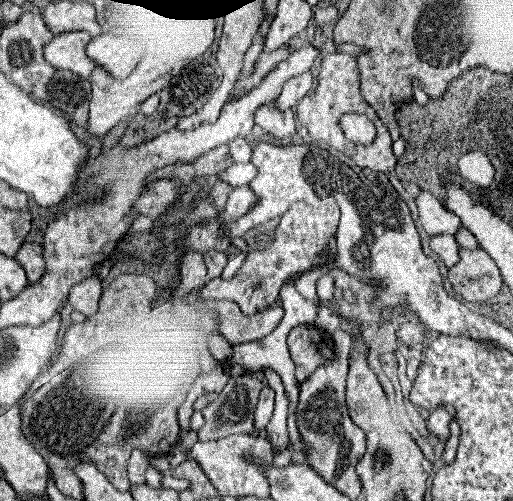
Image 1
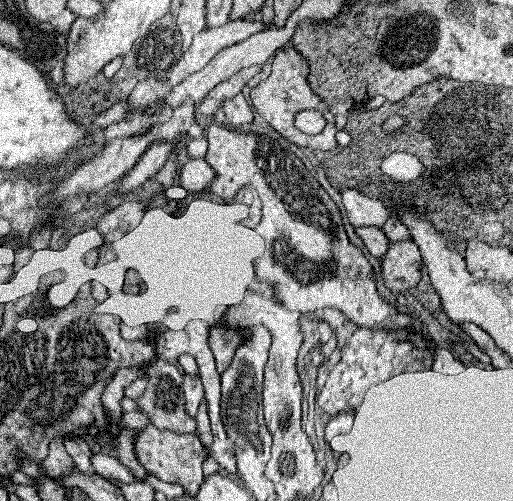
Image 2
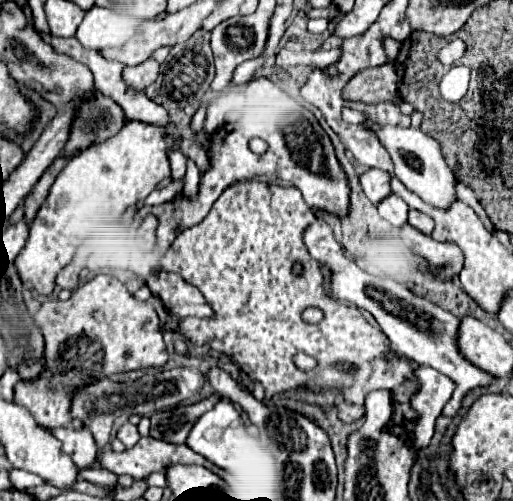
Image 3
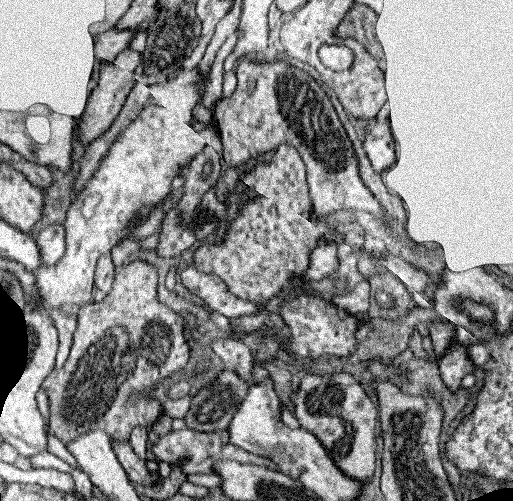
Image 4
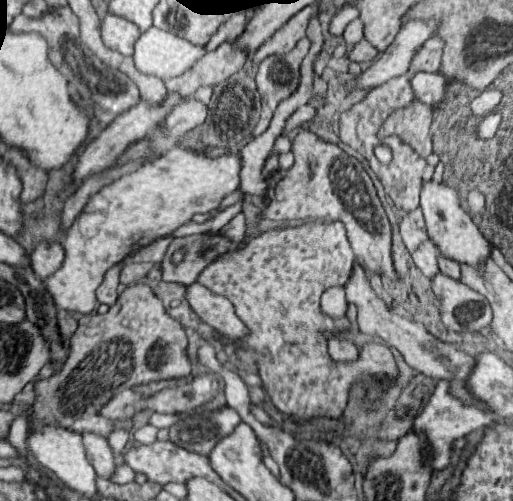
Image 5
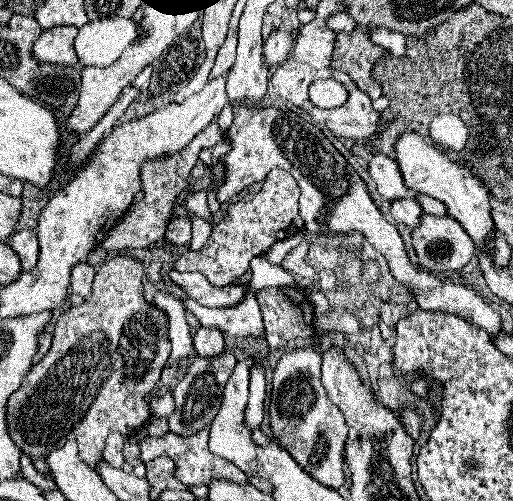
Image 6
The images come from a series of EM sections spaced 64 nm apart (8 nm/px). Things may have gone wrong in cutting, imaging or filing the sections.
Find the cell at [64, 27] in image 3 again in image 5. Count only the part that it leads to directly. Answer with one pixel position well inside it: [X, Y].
[118, 33]

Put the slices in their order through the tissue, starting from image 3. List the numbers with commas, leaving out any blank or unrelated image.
3, 5, 4, 6, 1, 2

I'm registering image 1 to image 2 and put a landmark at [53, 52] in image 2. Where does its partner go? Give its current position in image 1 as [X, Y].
[78, 97]

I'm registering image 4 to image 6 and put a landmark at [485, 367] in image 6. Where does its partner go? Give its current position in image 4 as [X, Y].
[496, 342]

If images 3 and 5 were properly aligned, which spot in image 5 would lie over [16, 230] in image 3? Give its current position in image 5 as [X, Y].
[50, 253]

